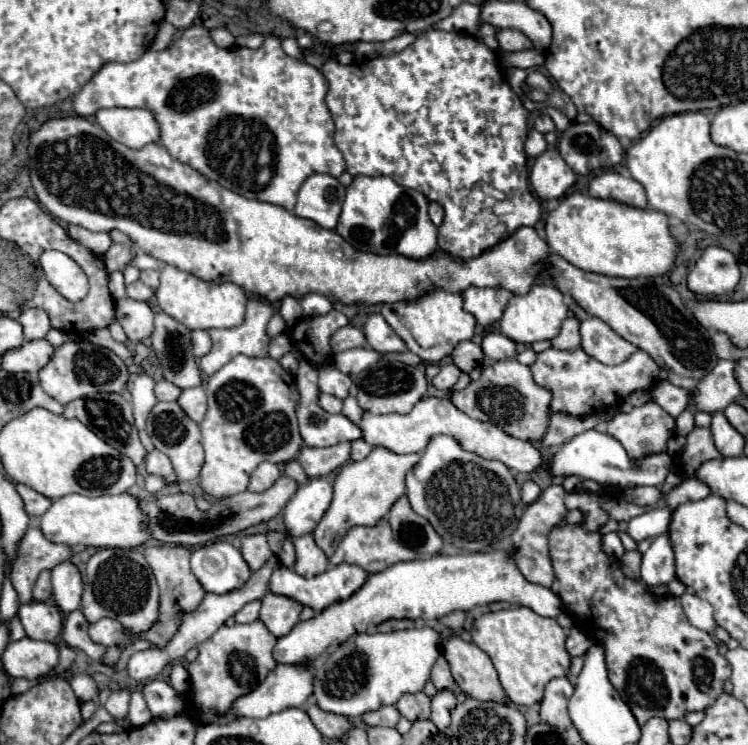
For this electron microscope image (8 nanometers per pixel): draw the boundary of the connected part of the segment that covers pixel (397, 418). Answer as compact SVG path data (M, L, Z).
M438 397L420 399L414 405L414 409L406 415L402 415L402 413L390 413L390 415L364 413L360 427L364 431L364 439L370 445L382 445L382 447L388 447L390 451L396 451L396 453L422 453L428 447L432 437L452 435L454 439L460 441L460 445L466 451L472 451L484 459L498 459L508 469L514 469L518 473L532 473L532 471L544 467L542 453L530 441L512 437L492 423L482 423L478 419L468 417L466 413L456 409L450 403L450 399L438 399Z

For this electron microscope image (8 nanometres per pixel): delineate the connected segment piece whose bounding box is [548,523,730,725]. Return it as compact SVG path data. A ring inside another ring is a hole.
M564 523L562 527L554 527L548 535L548 545L554 567L554 583L550 589L562 599L570 615L574 615L574 611L586 613L586 621L592 627L594 637L604 645L608 679L640 725L652 717L668 721L682 719L686 713L704 711L716 701L724 691L724 681L730 677L730 663L718 653L718 645L710 633L688 623L678 597L656 597L640 581L628 579L620 569L620 561L608 557L600 549L602 535L588 533L582 525Z

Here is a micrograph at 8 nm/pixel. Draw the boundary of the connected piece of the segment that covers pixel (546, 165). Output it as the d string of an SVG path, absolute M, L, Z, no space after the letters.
M548 149L534 159L530 183L540 199L560 199L576 181L574 171L564 163L556 149Z

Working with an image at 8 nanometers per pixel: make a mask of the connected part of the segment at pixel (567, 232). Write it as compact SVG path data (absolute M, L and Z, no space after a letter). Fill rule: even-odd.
M572 193L566 195L560 205L550 211L548 219L546 219L546 243L550 247L552 253L564 257L568 263L584 269L584 271L592 271L592 273L600 273L600 275L612 275L612 277L656 277L666 273L672 265L674 265L674 257L676 257L676 241L670 237L668 231L668 217L660 211L652 211L652 209L636 209L636 207L624 207L622 203L616 201L604 201L604 199L594 199L594 197L586 197L582 193Z

